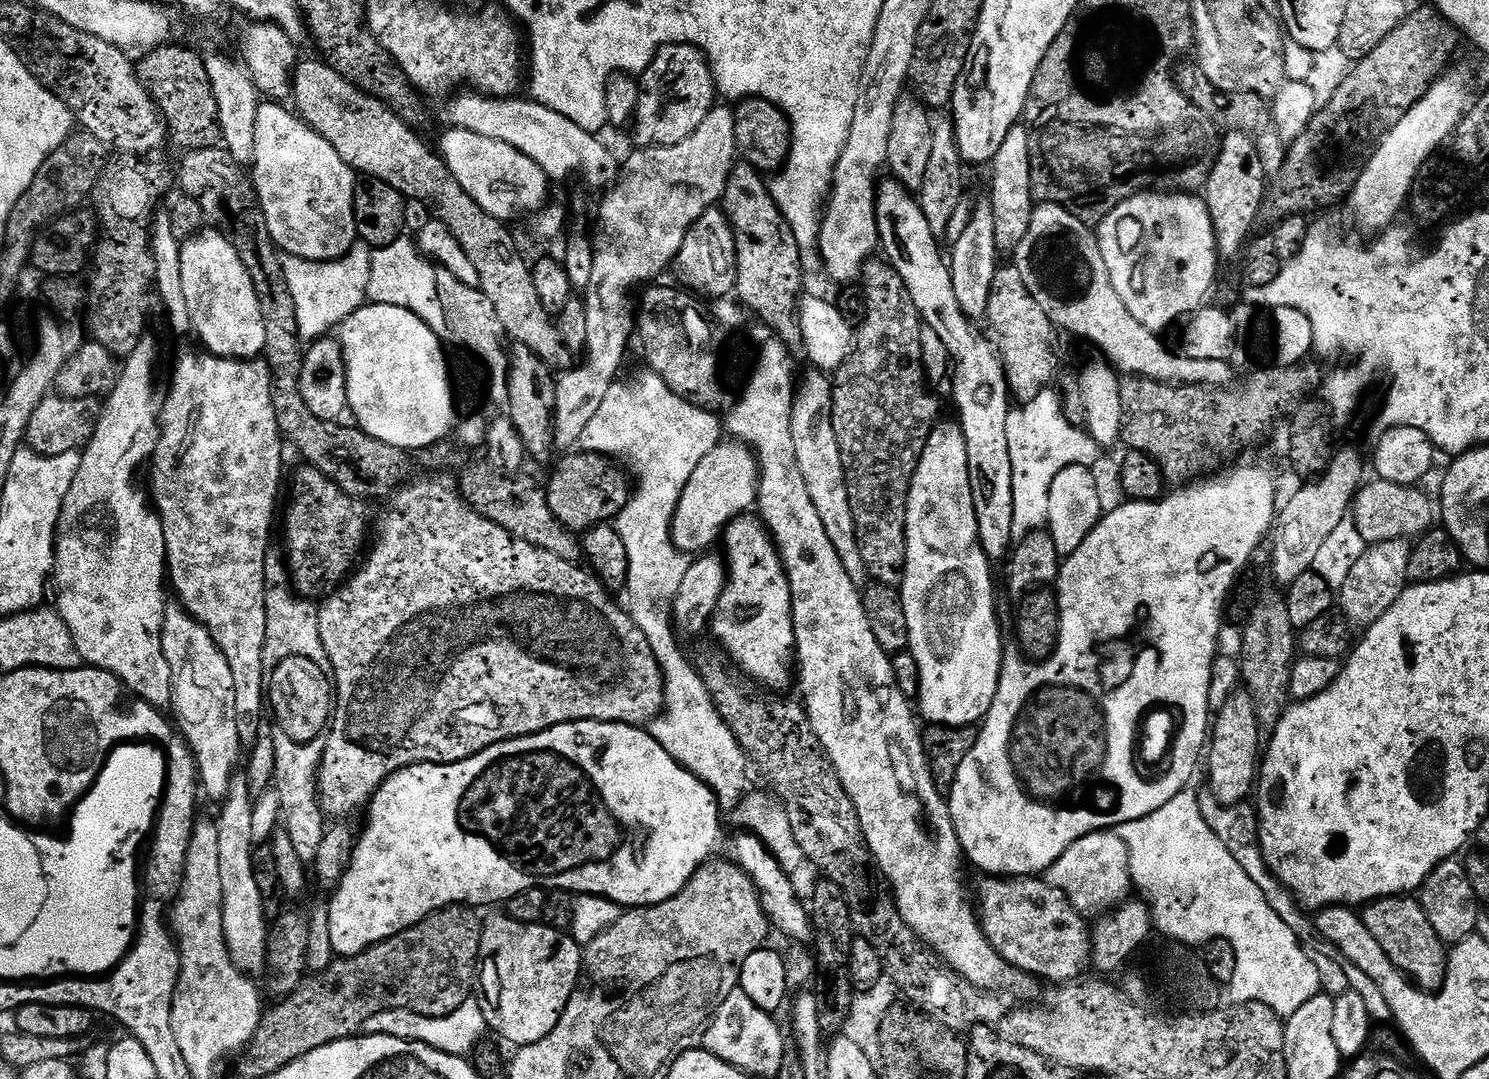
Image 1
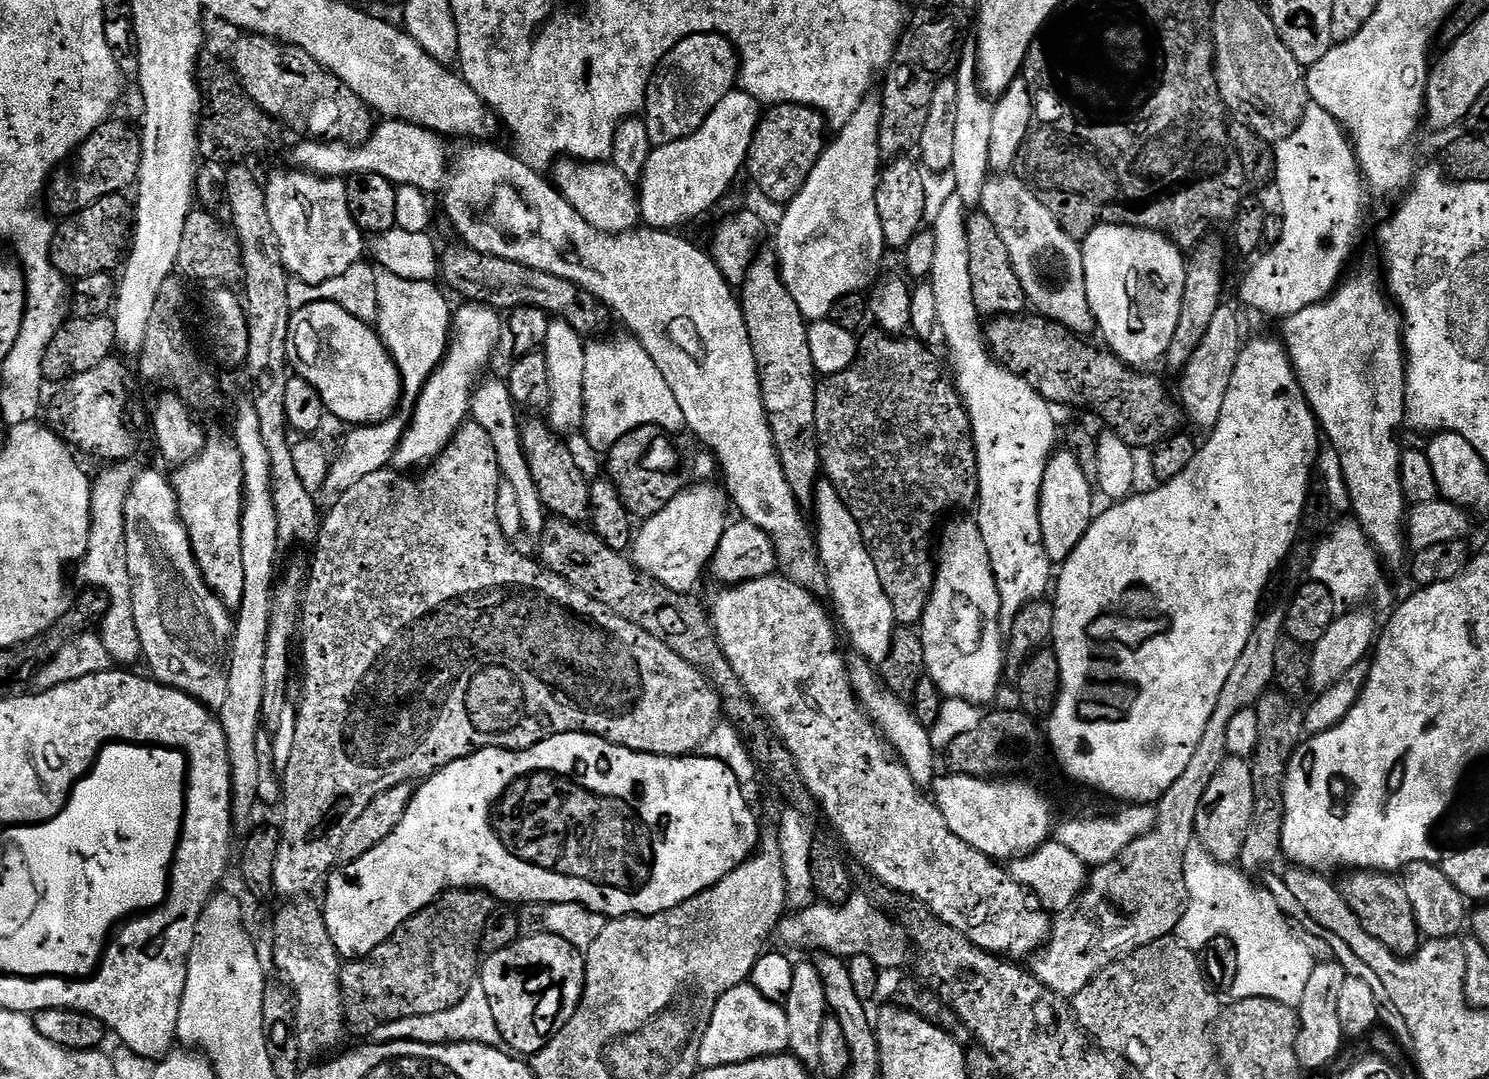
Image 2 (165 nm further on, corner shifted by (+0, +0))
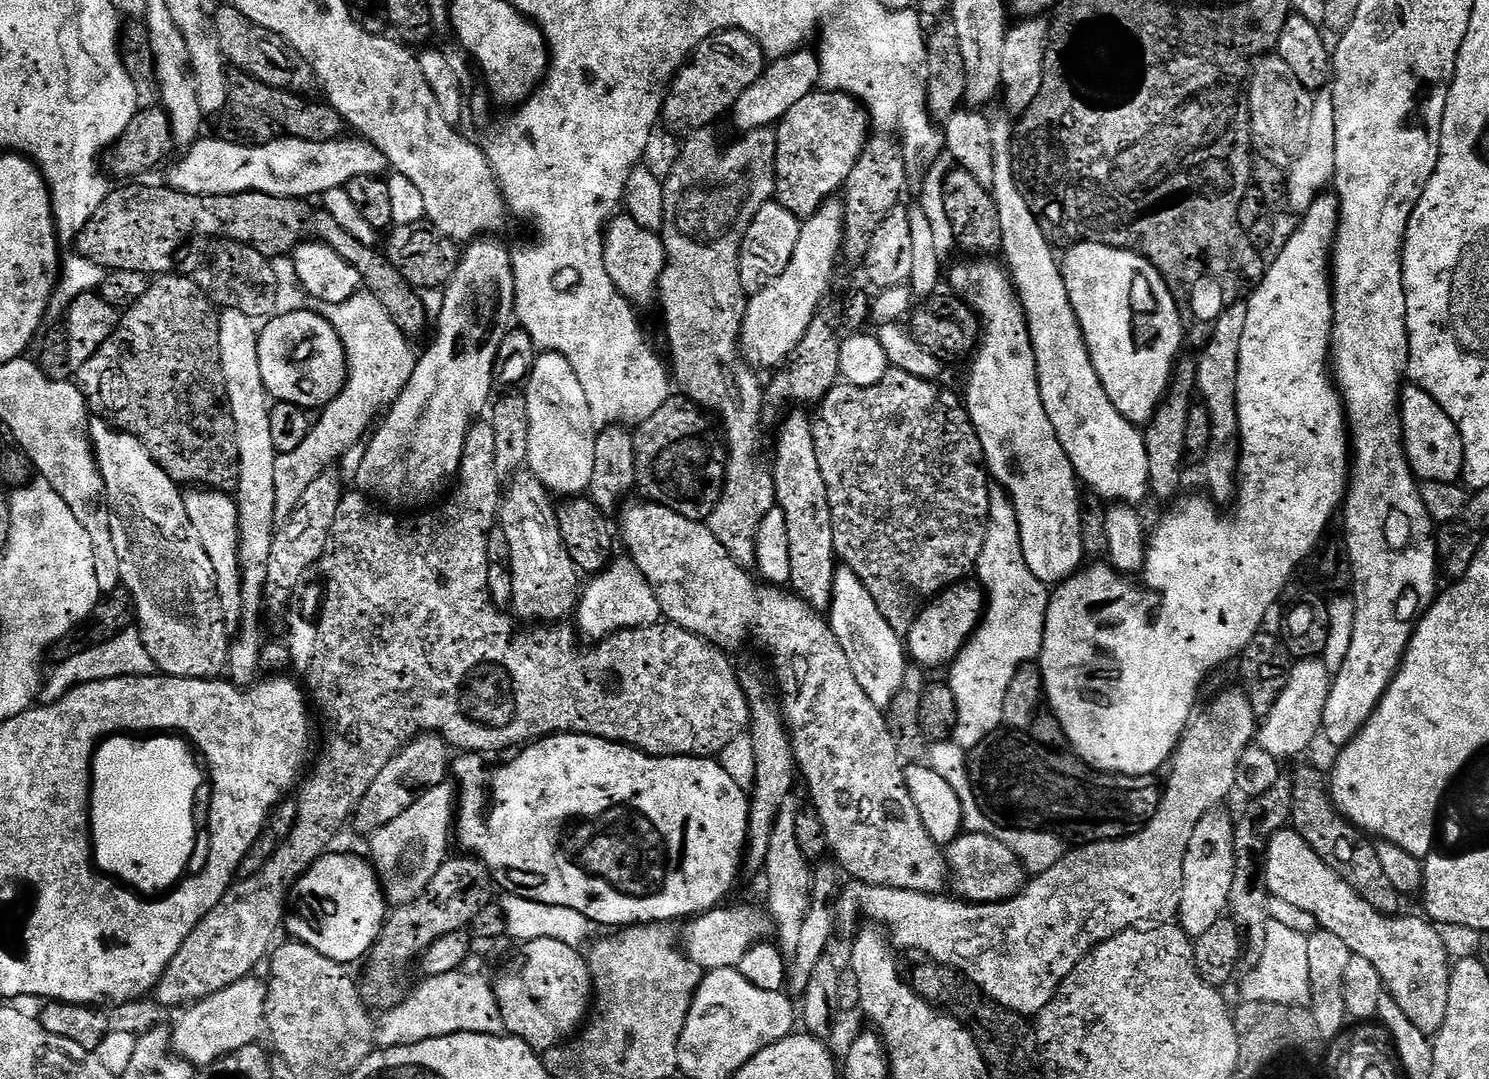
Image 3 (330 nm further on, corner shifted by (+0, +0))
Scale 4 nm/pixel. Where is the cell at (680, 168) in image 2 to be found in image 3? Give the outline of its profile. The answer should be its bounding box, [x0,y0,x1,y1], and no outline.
[734,50,820,133]

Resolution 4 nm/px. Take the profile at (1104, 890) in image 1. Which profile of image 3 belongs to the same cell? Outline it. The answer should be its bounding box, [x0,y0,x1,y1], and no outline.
[946,832,1026,904]

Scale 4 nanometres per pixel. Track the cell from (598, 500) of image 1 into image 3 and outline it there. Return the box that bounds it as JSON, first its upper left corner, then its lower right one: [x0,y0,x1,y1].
[635,394,728,521]

